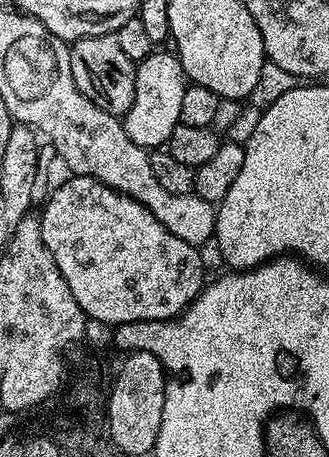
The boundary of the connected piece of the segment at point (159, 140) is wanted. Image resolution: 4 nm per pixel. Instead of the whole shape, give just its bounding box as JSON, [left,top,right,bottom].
[122,50,186,150]

